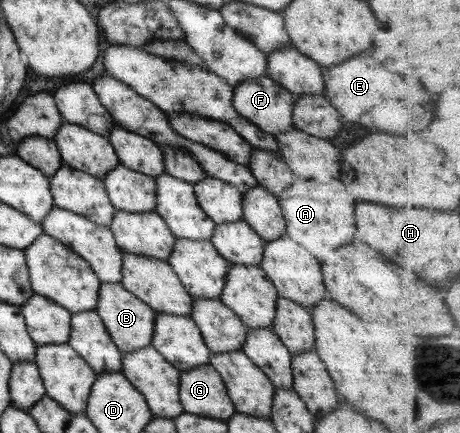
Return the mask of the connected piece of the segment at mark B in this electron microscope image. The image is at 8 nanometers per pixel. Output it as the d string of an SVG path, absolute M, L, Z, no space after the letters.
M121 283L101 284L94 310L101 319L112 343L121 354L151 345L156 314L145 303L124 290Z

